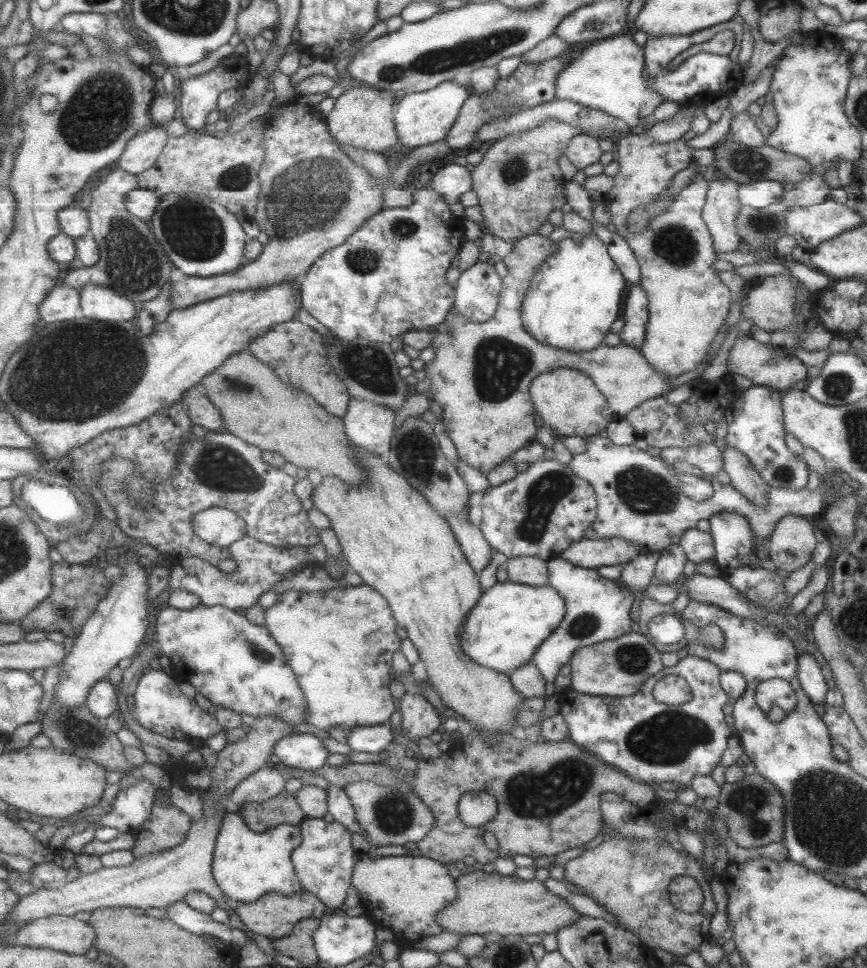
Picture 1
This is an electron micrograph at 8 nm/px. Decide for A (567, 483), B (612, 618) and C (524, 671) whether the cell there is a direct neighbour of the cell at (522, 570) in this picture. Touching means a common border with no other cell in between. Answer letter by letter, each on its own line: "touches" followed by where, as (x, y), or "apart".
A: touches (527, 555)
B: touches (547, 572)
C: apart

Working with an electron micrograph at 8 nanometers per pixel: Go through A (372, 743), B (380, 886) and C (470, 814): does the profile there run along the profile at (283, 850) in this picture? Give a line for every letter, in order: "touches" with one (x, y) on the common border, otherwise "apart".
A: apart
B: apart
C: apart

